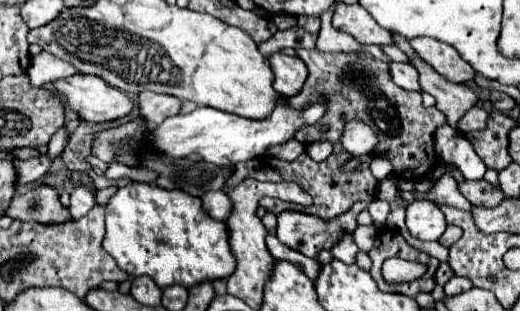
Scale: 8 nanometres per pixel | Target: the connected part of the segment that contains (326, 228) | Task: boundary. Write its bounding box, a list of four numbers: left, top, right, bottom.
[277,202,369,258]

